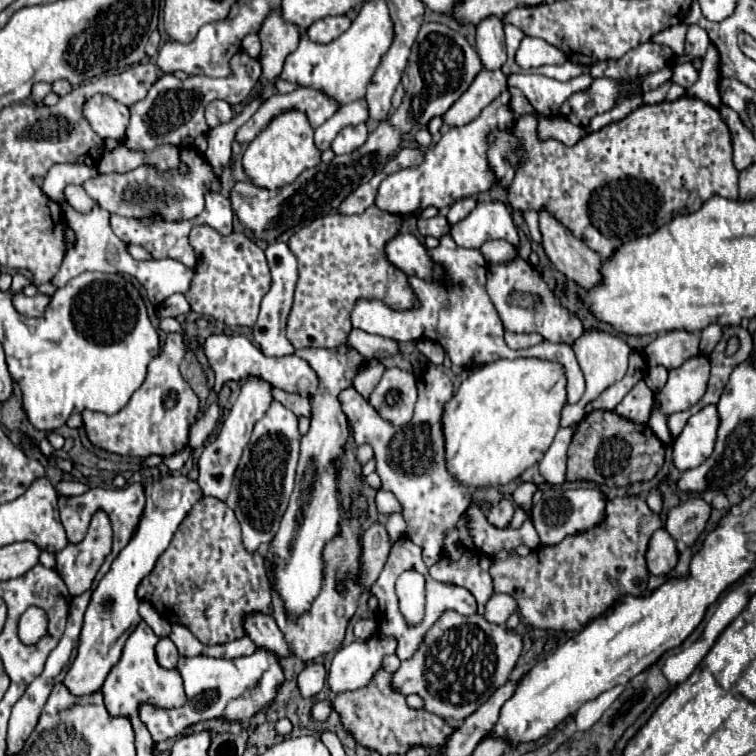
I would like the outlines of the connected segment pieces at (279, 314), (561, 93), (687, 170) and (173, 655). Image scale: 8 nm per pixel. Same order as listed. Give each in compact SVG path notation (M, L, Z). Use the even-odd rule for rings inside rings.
M274 241L274 243L268 245L266 261L268 261L268 267L270 267L270 273L272 273L272 287L262 299L260 315L258 315L258 321L254 325L252 335L254 335L254 341L256 341L256 345L260 345L264 355L270 355L270 357L292 355L296 349L286 339L286 315L290 313L290 307L292 307L292 295L294 295L294 287L296 287L296 281L298 281L298 263L294 259L294 253L282 241Z
M518 73L518 75L510 75L508 81L510 87L518 87L530 99L530 103L534 103L540 115L556 115L560 111L560 105L574 91L584 91L586 87L590 87L592 77L588 73L582 73L562 83L544 75Z
M696 97L640 105L622 121L588 133L572 147L566 147L554 139L550 139L550 143L538 143L538 137L534 135L536 125L536 115L526 115L518 119L512 129L520 143L522 161L516 167L516 175L508 187L508 205L520 213L530 209L540 213L546 209L604 259L610 259L612 253L626 241L650 235L662 225L670 223L676 215L692 211L692 207L696 207L692 205L692 195L708 193L708 197L720 195L726 199L738 199L738 171L732 163L730 131L720 111Z
M162 637L156 645L156 661L164 669L174 669L178 663L178 649L168 637Z

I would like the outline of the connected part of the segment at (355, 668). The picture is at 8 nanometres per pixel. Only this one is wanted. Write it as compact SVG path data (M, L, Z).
M376 633L366 641L354 641L338 649L326 675L326 683L334 693L364 687L374 671L382 667L382 657L396 651L396 643Z

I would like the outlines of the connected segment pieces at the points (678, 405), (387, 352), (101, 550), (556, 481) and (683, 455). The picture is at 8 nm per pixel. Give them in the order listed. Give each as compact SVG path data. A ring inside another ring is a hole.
M696 355L688 361L684 361L680 367L670 369L668 373L668 383L656 393L656 409L650 415L648 427L654 431L654 435L664 443L670 445L672 443L672 435L668 431L668 417L676 411L686 411L692 405L698 403L698 399L702 399L702 395L706 393L706 385L708 385L708 377L710 377L710 363L704 355Z
M350 329L348 337L346 337L346 347L356 349L366 359L378 359L378 361L400 353L398 345L392 339L372 335L372 333L366 333L362 329Z
M94 515L88 527L88 535L78 543L68 543L56 553L56 571L66 583L70 595L82 595L104 563L112 549L112 525L108 515Z
M576 425L560 427L550 449L544 453L540 461L540 473L552 485L562 485L566 479L564 477L566 475L566 451L568 451L574 431L576 431Z
M714 405L704 407L692 415L682 433L672 443L672 461L680 471L694 469L706 461L714 449L714 435L718 429L718 411Z

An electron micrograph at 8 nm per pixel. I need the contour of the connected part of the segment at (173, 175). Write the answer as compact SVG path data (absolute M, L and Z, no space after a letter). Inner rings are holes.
M192 147L180 149L180 161L188 167L188 173L180 171L158 171L152 165L140 165L128 173L108 173L96 175L82 183L86 193L106 211L130 217L130 219L164 219L164 221L188 221L202 213L204 195L210 191L210 183L218 179L212 171L210 163L206 163L204 155L194 151Z

